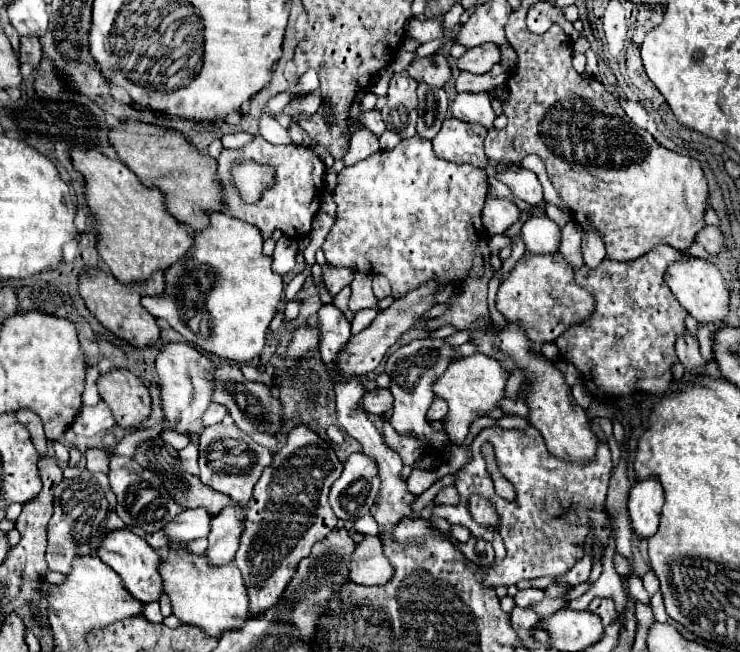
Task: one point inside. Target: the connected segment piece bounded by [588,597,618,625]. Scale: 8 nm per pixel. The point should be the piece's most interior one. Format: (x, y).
(605, 608)

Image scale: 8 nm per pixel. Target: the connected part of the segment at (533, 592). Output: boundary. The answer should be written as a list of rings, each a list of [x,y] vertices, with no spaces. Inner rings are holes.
[[[522,589],[516,593],[516,605],[518,607],[534,607],[544,599],[544,589]]]

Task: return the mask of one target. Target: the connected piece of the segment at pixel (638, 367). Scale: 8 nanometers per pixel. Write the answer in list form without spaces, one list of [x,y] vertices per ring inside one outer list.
[[[658,245],[644,257],[628,263],[618,263],[612,259],[604,259],[600,263],[600,269],[588,269],[586,265],[576,273],[576,283],[590,291],[596,299],[596,307],[592,315],[580,323],[570,325],[558,339],[558,351],[560,357],[574,363],[576,369],[582,373],[582,381],[586,389],[598,399],[610,399],[614,397],[624,397],[624,395],[634,395],[634,393],[644,393],[650,391],[658,397],[666,395],[670,383],[672,383],[672,367],[678,363],[674,343],[676,337],[686,331],[684,319],[688,317],[688,311],[672,297],[672,291],[668,289],[664,275],[670,263],[676,261],[686,261],[690,255],[682,253],[670,245]]]

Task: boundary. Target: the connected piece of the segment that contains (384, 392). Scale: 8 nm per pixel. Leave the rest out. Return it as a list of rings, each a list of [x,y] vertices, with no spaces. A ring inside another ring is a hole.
[[[376,389],[376,391],[368,391],[364,395],[364,409],[368,409],[368,413],[376,413],[382,415],[386,411],[390,411],[394,407],[394,397],[390,393],[390,389]]]

